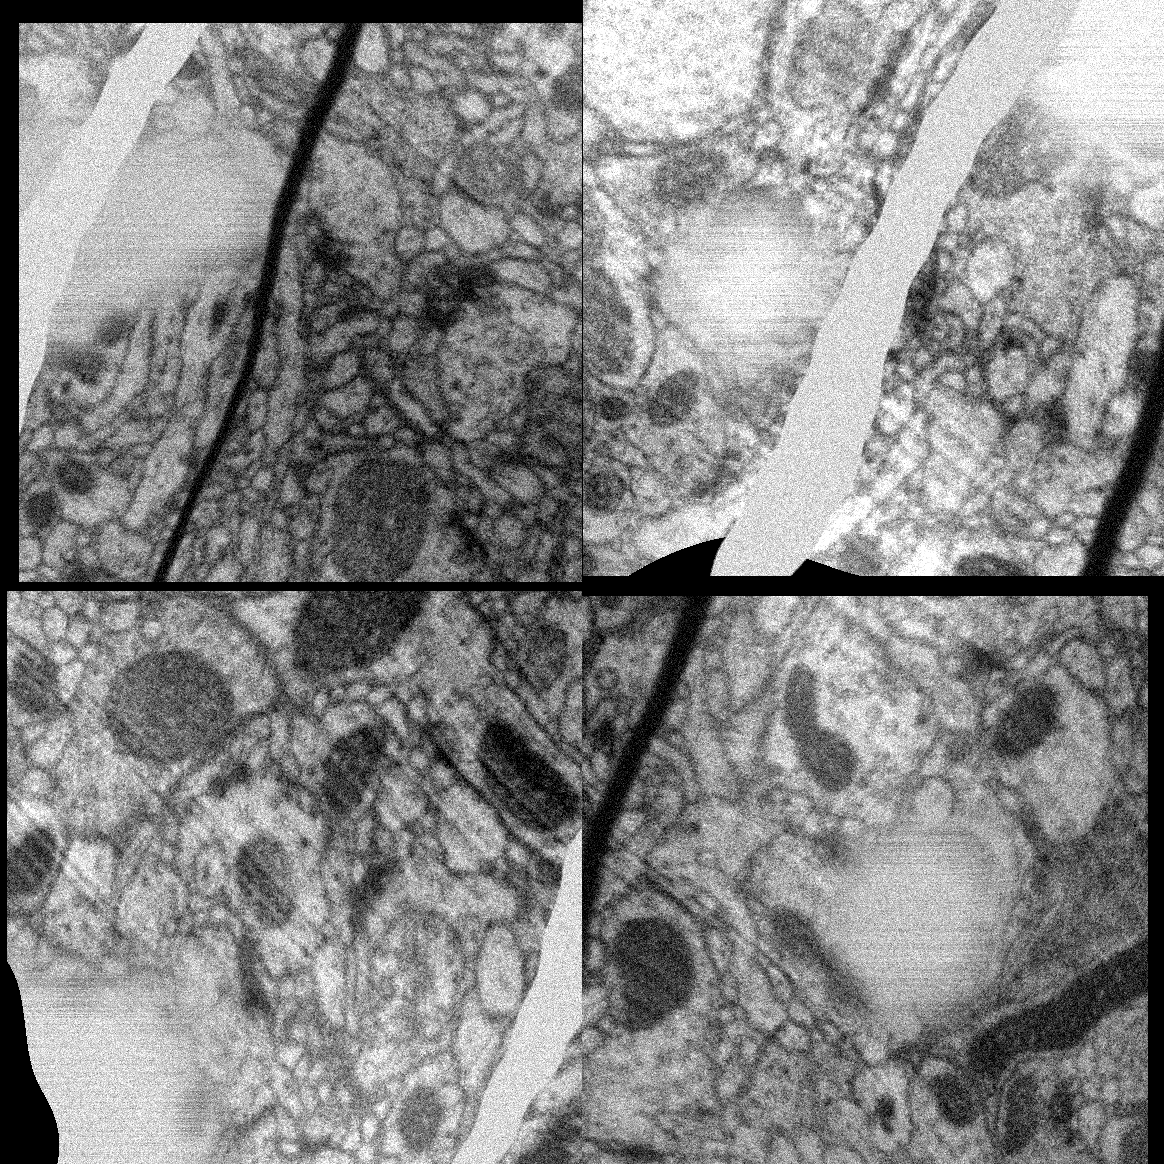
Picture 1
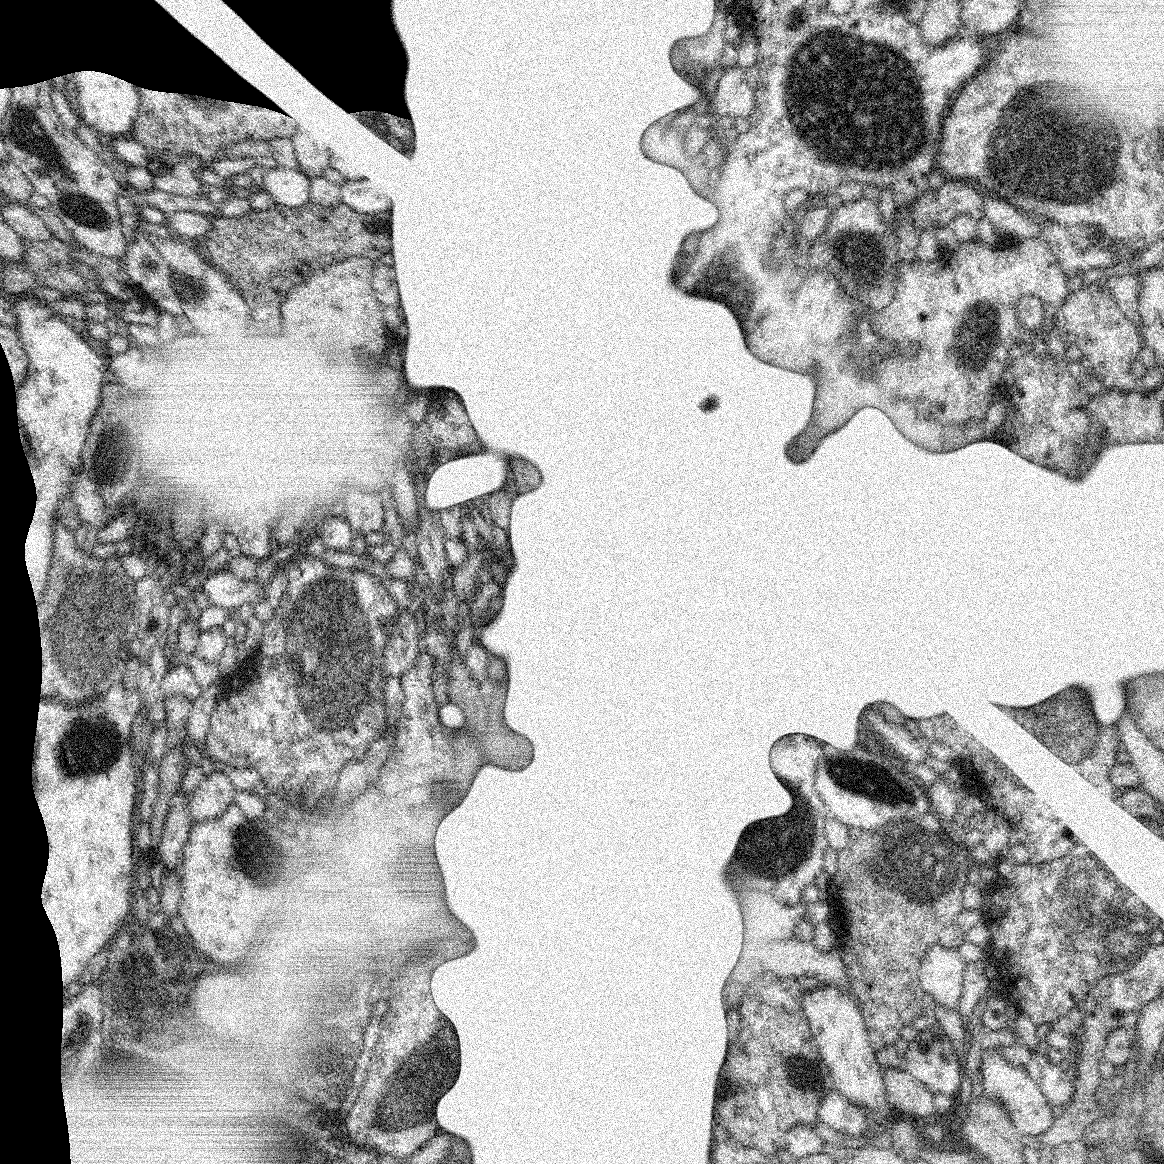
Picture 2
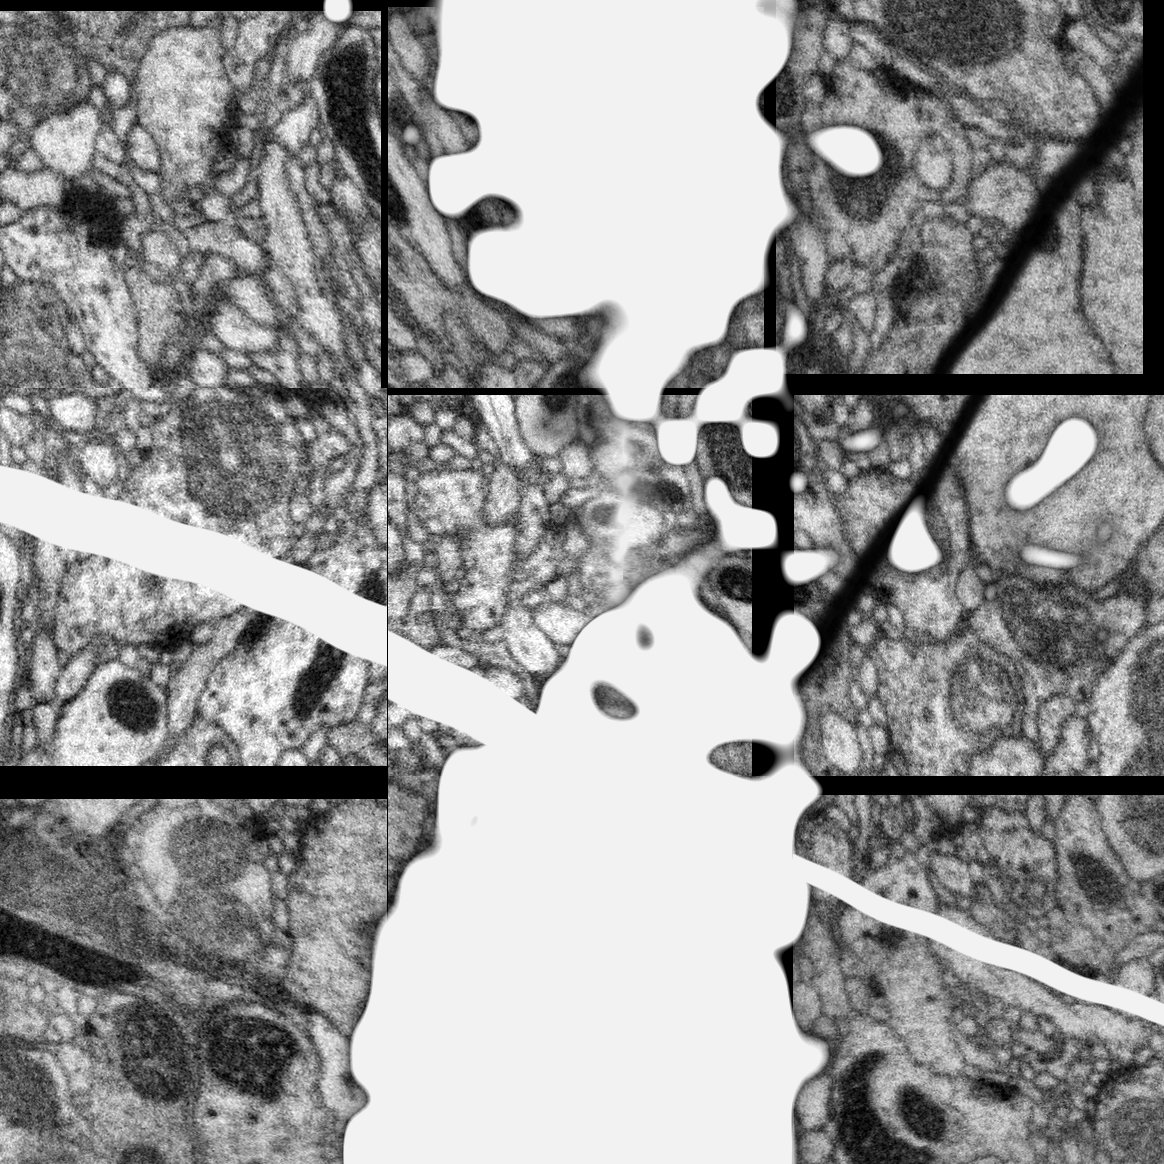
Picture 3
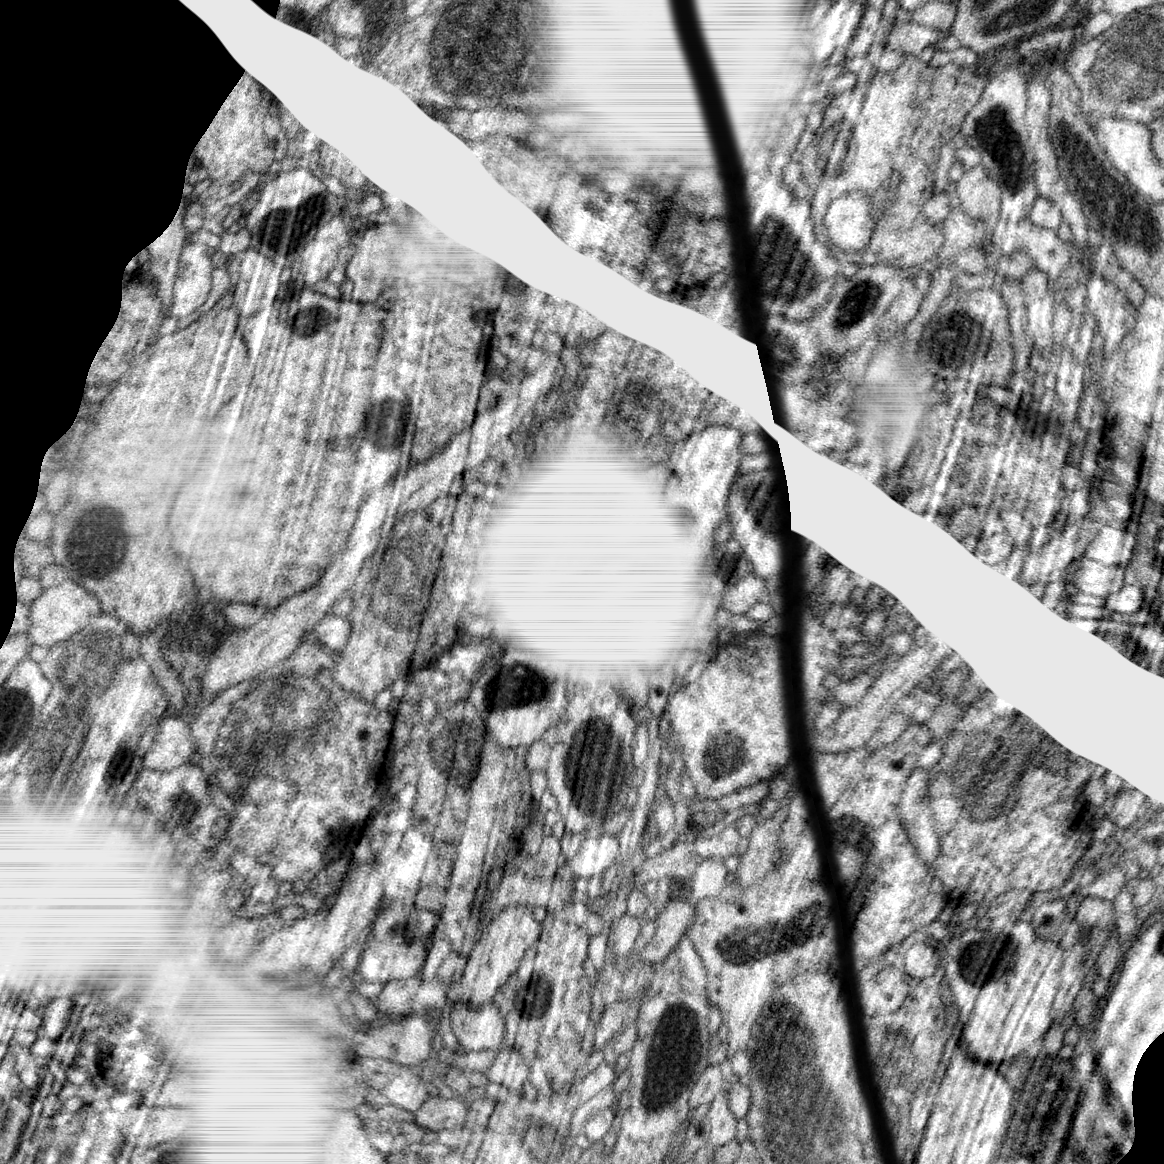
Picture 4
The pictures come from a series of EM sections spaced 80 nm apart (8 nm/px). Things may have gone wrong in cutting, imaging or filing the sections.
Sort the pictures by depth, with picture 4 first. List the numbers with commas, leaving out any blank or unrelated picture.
4, 2, 1, 3

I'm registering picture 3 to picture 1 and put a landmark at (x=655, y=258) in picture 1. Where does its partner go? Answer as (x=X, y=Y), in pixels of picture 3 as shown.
(x=1083, y=714)

